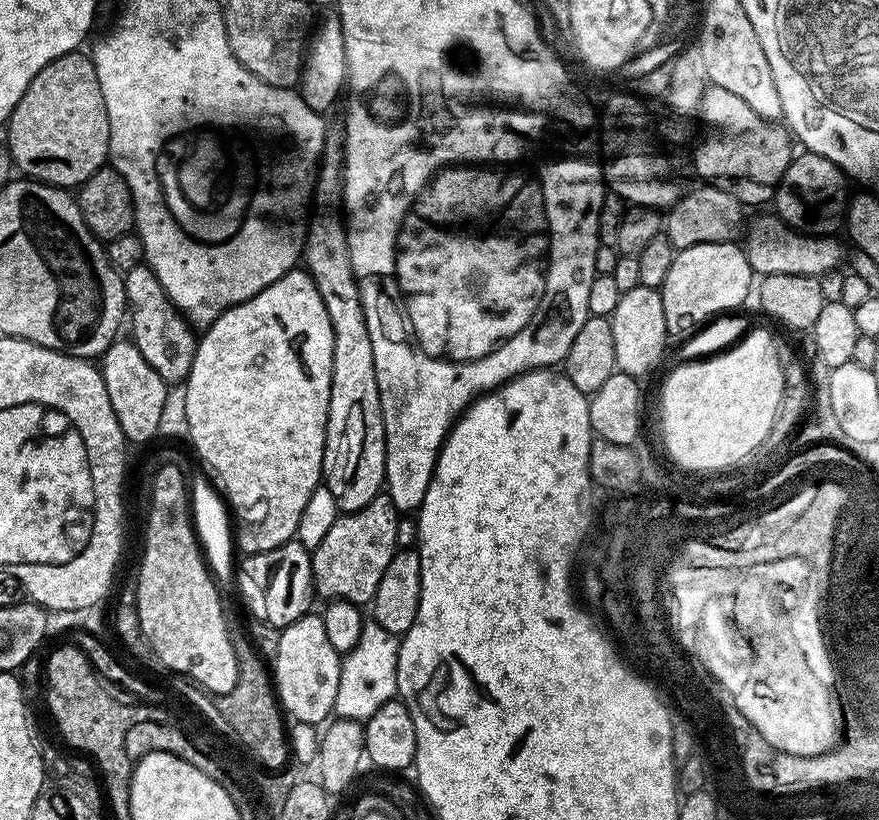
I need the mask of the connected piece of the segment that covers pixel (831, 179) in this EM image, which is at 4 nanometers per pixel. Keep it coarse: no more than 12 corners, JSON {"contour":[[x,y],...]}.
{"contour":[[816,152],[780,179],[775,211],[824,234],[846,212],[845,173]]}

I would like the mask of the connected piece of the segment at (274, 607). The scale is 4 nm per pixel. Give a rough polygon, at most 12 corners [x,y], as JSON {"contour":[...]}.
{"contour":[[289,542],[238,564],[240,592],[276,629],[309,615],[312,558]]}

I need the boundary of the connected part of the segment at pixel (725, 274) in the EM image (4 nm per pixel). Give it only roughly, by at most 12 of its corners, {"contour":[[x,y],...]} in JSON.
{"contour":[[736,242],[677,251],[658,290],[669,337],[740,310],[754,273]]}

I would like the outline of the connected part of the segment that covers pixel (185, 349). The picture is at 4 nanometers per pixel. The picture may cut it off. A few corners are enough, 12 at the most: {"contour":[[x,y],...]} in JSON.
{"contour":[[147,264],[123,273],[131,339],[165,384],[192,369],[197,333]]}

